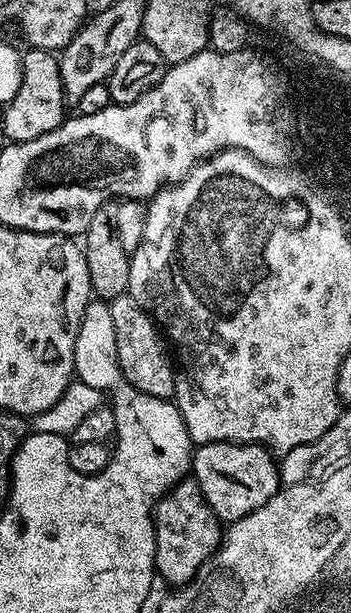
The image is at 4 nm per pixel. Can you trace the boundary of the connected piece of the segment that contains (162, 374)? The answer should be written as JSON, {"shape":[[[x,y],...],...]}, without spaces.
{"shape":[[[127,292],[110,301],[115,324],[120,366],[134,389],[156,398],[170,399],[176,393],[176,367],[160,327]]]}

